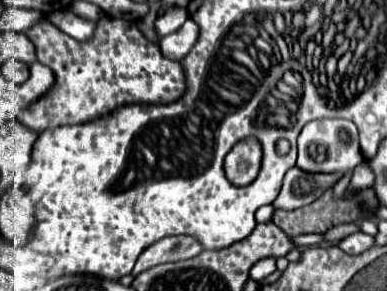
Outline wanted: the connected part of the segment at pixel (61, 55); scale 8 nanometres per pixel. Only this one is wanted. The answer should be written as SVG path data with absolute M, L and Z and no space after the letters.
M102 17L94 39L86 43L68 37L46 19L30 27L26 35L36 45L38 61L56 71L54 91L34 101L20 115L20 121L34 133L64 125L92 123L122 105L174 103L186 93L182 63L164 57L158 43L146 39L132 21Z

